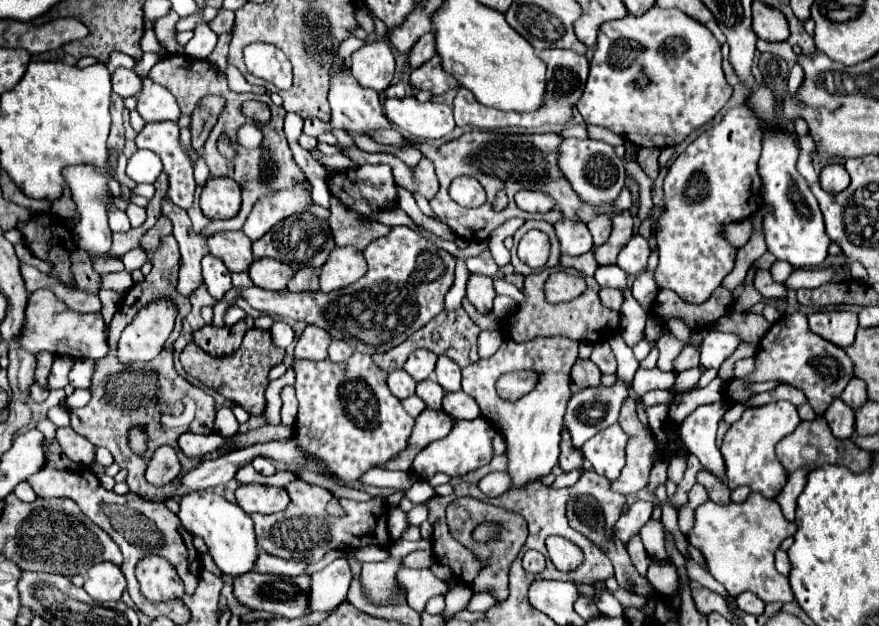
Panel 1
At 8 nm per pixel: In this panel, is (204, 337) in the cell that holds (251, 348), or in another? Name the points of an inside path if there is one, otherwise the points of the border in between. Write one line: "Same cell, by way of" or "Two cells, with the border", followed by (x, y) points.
Two cells, with the border (194, 342), (205, 352), (209, 352), (210, 355), (229, 355), (241, 347), (247, 330), (254, 327)

